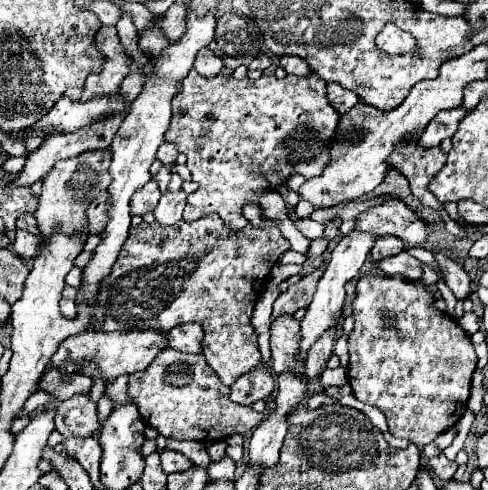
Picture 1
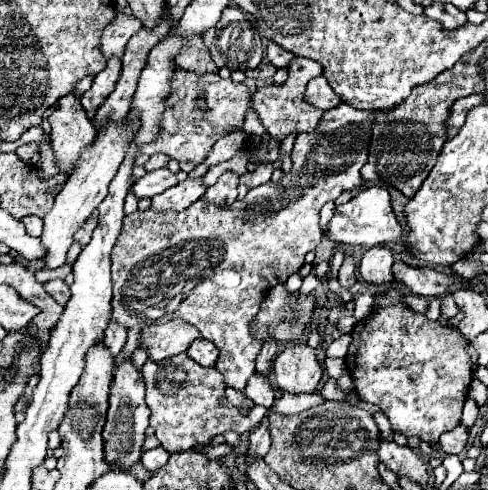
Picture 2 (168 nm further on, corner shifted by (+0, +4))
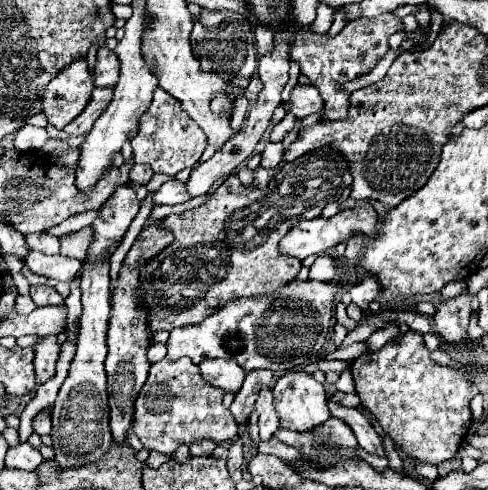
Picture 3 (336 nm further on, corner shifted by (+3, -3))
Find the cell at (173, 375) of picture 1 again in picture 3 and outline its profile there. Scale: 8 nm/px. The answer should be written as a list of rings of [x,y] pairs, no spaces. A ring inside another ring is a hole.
[[[161,360],[151,364],[149,378],[135,400],[133,432],[145,448],[173,456],[181,444],[195,444],[203,438],[227,442],[237,438],[237,422],[233,414],[221,404],[223,388],[205,382],[199,368],[187,360]]]

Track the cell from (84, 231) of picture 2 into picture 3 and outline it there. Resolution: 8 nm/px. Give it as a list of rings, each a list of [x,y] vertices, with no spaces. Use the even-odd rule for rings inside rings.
[[[85,226],[79,232],[71,232],[67,236],[61,238],[61,256],[69,256],[69,258],[77,258],[83,260],[87,256],[87,248],[91,246],[91,240],[95,238],[95,232],[91,226]]]

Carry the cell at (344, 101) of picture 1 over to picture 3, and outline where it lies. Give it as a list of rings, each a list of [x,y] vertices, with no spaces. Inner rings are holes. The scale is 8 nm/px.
[[[309,84],[309,86],[295,86],[289,98],[289,110],[293,112],[293,116],[297,118],[305,118],[309,114],[323,114],[323,98],[319,96],[319,90]]]

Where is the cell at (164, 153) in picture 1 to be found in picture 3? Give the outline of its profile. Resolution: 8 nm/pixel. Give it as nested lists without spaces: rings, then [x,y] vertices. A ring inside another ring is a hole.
[[[135,164],[129,172],[129,180],[131,182],[137,182],[137,184],[147,184],[151,180],[153,172],[151,168],[147,168],[147,164]]]

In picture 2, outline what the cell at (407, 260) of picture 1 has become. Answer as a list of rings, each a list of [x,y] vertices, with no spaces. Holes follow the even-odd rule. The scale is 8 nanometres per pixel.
[[[394,263],[394,277],[418,297],[442,297],[444,293],[454,293],[456,289],[470,285],[468,281],[450,273],[430,267],[414,269],[404,263]]]

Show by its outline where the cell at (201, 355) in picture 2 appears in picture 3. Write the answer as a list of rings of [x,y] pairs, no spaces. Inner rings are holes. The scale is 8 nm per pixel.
[[[203,360],[203,364],[199,364],[199,372],[207,382],[223,388],[225,392],[237,392],[245,378],[243,368],[233,360]]]

